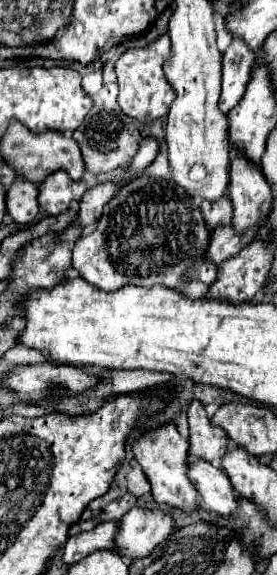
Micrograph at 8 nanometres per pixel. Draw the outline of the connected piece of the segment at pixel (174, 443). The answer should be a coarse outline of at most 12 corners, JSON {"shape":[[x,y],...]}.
{"shape":[[167,424],[133,444],[157,504],[199,510],[189,442]]}

